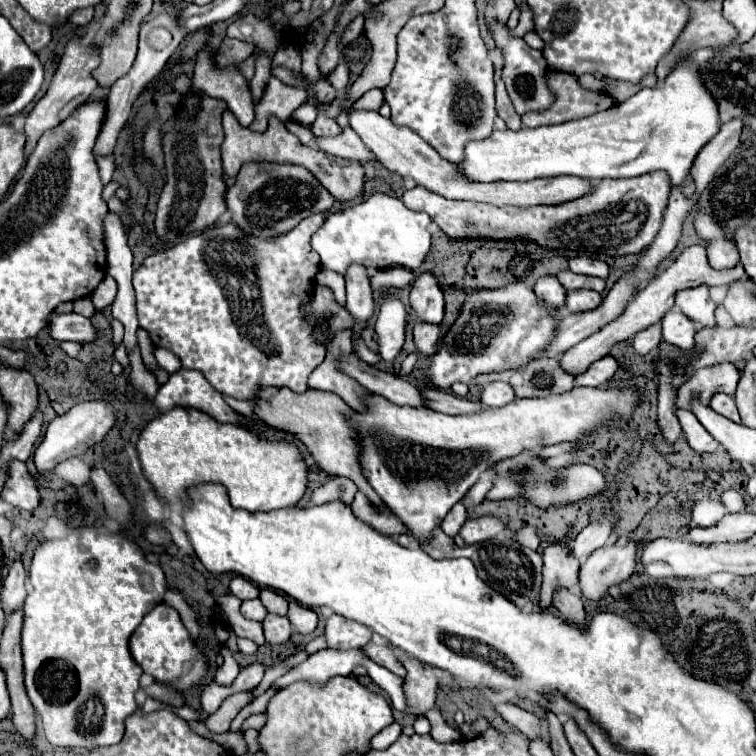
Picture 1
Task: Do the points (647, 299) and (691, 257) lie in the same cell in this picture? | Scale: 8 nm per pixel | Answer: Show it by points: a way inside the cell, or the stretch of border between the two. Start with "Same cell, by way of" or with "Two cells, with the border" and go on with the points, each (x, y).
Same cell, by way of (673, 281)

